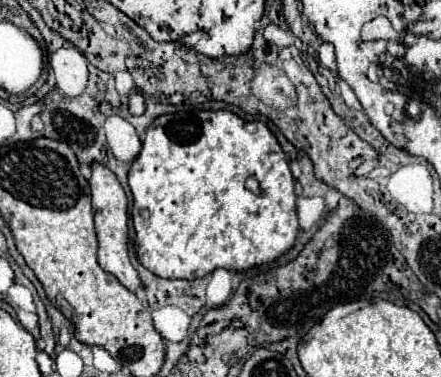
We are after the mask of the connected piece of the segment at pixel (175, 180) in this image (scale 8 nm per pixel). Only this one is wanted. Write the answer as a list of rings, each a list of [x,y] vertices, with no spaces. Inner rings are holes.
[[[190,111],[190,113],[174,113],[174,115],[160,115],[154,119],[154,123],[148,127],[142,151],[134,159],[130,173],[128,173],[128,183],[134,195],[134,211],[132,211],[132,221],[136,229],[136,255],[140,263],[150,269],[154,275],[166,277],[166,279],[198,279],[214,269],[222,267],[228,271],[248,271],[252,267],[260,267],[264,263],[270,263],[284,255],[288,249],[294,247],[296,235],[300,231],[298,217],[296,217],[296,193],[294,193],[294,177],[290,173],[288,157],[282,151],[280,143],[276,141],[274,133],[268,129],[266,123],[262,121],[242,121],[238,115],[230,111]],[[256,177],[260,181],[260,187],[264,189],[264,195],[254,195],[252,191],[246,189],[246,179]]]

